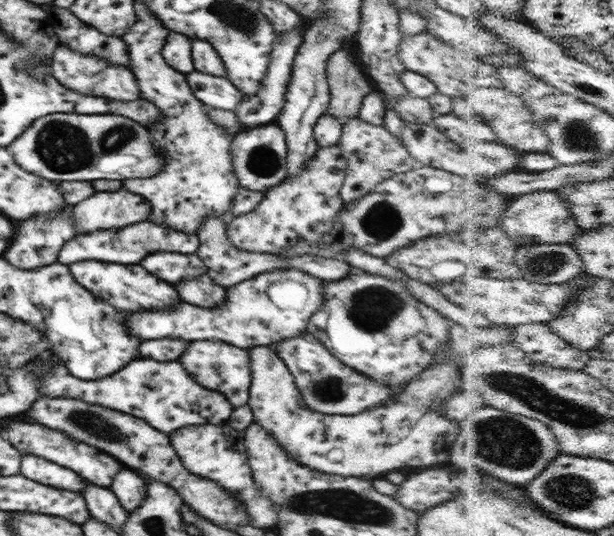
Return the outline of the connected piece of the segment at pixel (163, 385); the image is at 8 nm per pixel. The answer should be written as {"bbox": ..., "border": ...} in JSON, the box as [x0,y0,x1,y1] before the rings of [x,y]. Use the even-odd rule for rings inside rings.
{"bbox":[39,358,233,433],"border":[[[153,358],[132,360],[126,368],[102,380],[78,380],[61,364],[46,372],[39,388],[41,396],[79,398],[88,404],[126,412],[165,433],[193,424],[220,424],[229,419],[233,411],[233,406],[221,392],[197,384],[180,362],[158,362]]]}

